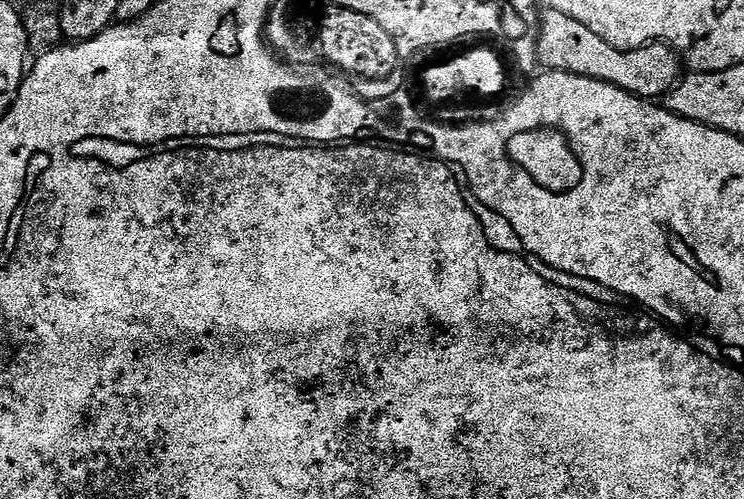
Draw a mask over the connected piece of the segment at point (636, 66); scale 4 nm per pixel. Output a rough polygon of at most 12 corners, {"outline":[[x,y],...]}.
{"outline":[[548,10],[545,69],[606,82],[653,102],[682,75],[677,49],[615,48]]}

